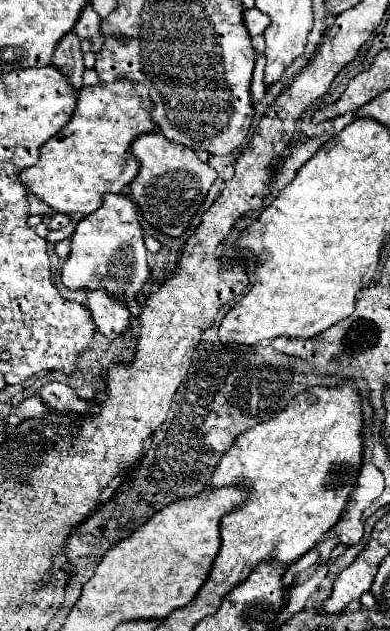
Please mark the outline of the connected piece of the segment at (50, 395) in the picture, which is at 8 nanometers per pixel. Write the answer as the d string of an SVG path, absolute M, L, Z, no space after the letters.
M47 383L37 389L35 393L41 397L41 401L55 411L67 411L67 413L77 413L77 415L87 415L93 411L93 405L85 399L79 399L75 389L63 385L63 383Z

